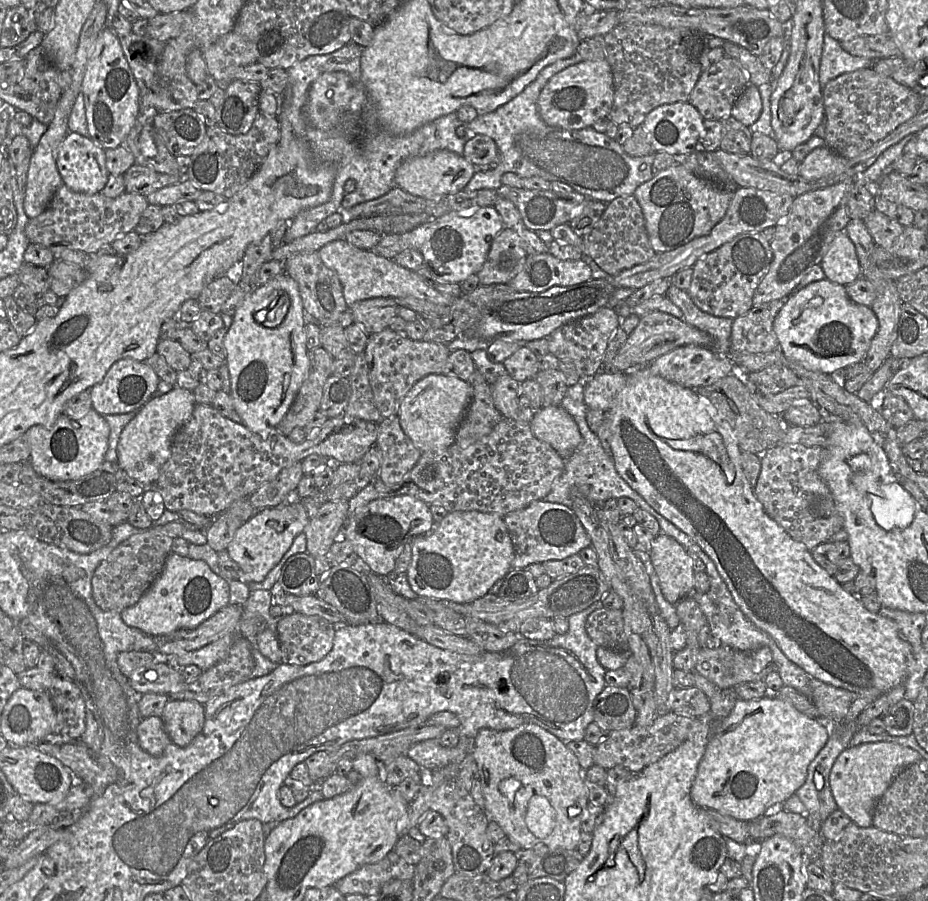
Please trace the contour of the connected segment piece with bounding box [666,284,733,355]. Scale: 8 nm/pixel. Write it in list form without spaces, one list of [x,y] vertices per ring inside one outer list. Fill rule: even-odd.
[[[671,284],[666,296],[680,308],[683,320],[706,332],[712,338],[711,349],[718,355],[728,355],[731,342],[731,331],[733,320],[710,315],[700,310],[691,300],[687,291],[681,290]]]

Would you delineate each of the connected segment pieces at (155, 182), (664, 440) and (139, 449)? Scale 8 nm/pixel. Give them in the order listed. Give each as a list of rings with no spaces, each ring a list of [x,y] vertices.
[[[134,164],[124,174],[125,191],[144,196],[161,188],[179,183],[183,177],[157,172]]]
[[[646,367],[632,370],[624,388],[619,392],[613,406],[607,411],[610,420],[611,450],[616,471],[651,507],[677,528],[693,539],[715,563],[725,581],[734,601],[746,617],[759,629],[767,633],[783,653],[802,668],[808,675],[826,684],[855,693],[857,696],[878,698],[892,687],[905,684],[909,672],[911,646],[901,635],[897,623],[887,617],[869,611],[860,599],[848,593],[842,585],[821,567],[812,557],[806,546],[793,539],[783,527],[773,520],[764,510],[754,494],[741,462],[741,449],[732,431],[720,421],[719,413],[704,397],[698,396],[700,389],[686,388],[652,374]]]
[[[174,387],[166,394],[151,397],[121,432],[117,447],[120,469],[145,488],[153,487],[161,468],[170,457],[175,433],[190,418],[195,405],[193,391],[179,387]]]

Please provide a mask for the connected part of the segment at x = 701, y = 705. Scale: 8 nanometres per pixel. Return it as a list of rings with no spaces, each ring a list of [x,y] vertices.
[[[697,686],[674,687],[668,697],[668,706],[675,713],[700,717],[710,712],[711,703],[707,695]]]

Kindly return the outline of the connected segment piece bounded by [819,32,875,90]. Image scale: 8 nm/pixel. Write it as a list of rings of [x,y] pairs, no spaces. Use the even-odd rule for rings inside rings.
[[[825,32],[819,68],[819,80],[822,90],[832,79],[845,73],[871,68],[874,61],[849,54],[843,50],[839,41]]]

